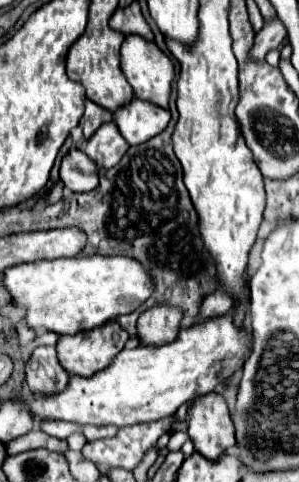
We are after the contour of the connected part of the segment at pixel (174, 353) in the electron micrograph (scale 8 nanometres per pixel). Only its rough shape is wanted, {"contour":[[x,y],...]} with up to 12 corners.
{"contour":[[231,314],[121,350],[33,416],[129,426],[177,412],[243,368]]}

